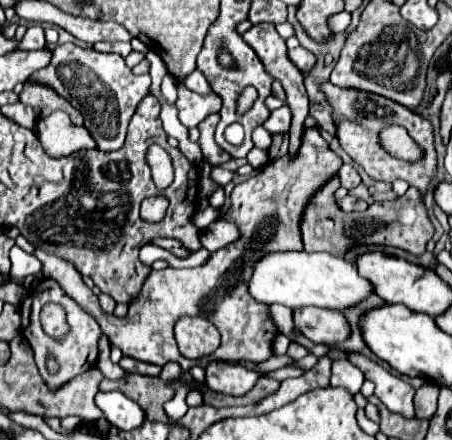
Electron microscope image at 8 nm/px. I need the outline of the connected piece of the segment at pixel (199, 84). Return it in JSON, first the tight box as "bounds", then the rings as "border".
{"bounds":[185,69,211,93],"border":[[[195,69],[195,71],[187,77],[185,85],[191,87],[193,91],[197,91],[197,93],[209,93],[209,91],[211,91],[211,89],[209,89],[209,83],[207,83],[207,79],[205,79],[205,75],[199,73],[199,69]]]}

